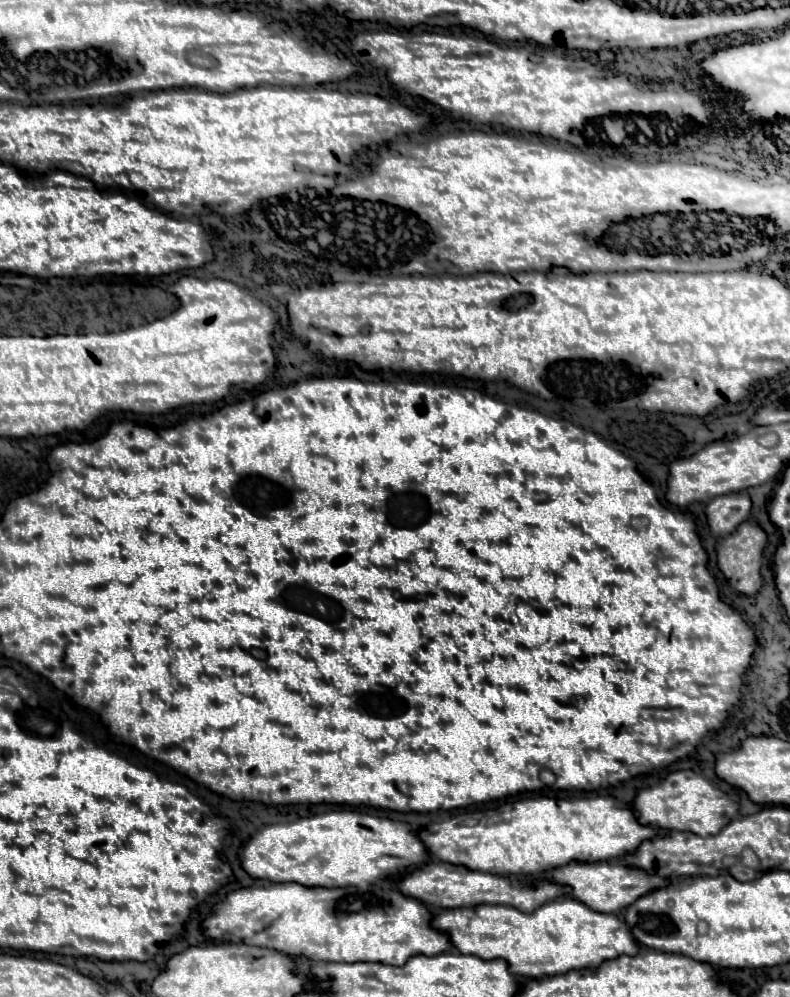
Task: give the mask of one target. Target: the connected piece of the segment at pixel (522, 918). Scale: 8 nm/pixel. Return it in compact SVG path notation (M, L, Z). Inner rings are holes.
M561 897L561 899L549 901L531 913L523 913L507 905L477 905L477 907L467 907L467 909L445 909L445 911L439 911L435 917L433 917L433 927L449 933L453 945L461 953L477 955L481 959L505 959L511 967L511 973L519 977L539 979L539 977L561 975L573 969L593 969L601 965L603 961L617 959L621 955L637 955L641 951L641 945L637 943L631 929L621 917L613 913L609 915L597 913L573 897Z

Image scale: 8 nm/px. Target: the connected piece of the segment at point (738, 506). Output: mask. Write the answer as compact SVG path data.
M747 493L719 495L707 503L705 511L707 511L711 531L715 535L725 535L737 529L737 525L741 525L741 521L749 517L751 497Z

